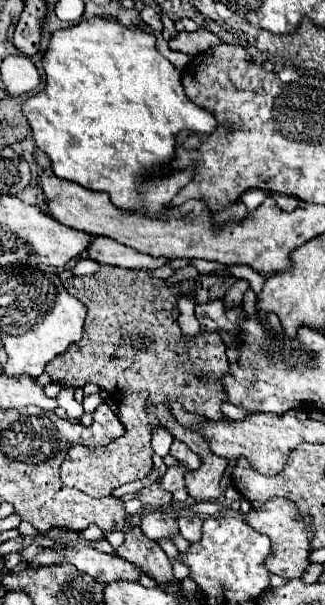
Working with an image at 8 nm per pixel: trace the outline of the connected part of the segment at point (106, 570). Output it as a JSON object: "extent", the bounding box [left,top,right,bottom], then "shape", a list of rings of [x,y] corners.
{"extent":[30,546,144,586],"shape":[[[64,546],[64,550],[59,552],[44,550],[44,552],[36,554],[36,558],[30,562],[30,566],[36,568],[36,566],[57,564],[61,561],[72,562],[78,570],[90,574],[102,586],[108,586],[108,584],[120,582],[120,580],[140,582],[140,576],[144,574],[144,570],[138,568],[136,564],[132,564],[120,556],[114,556],[114,554],[98,552],[92,546]]]}

